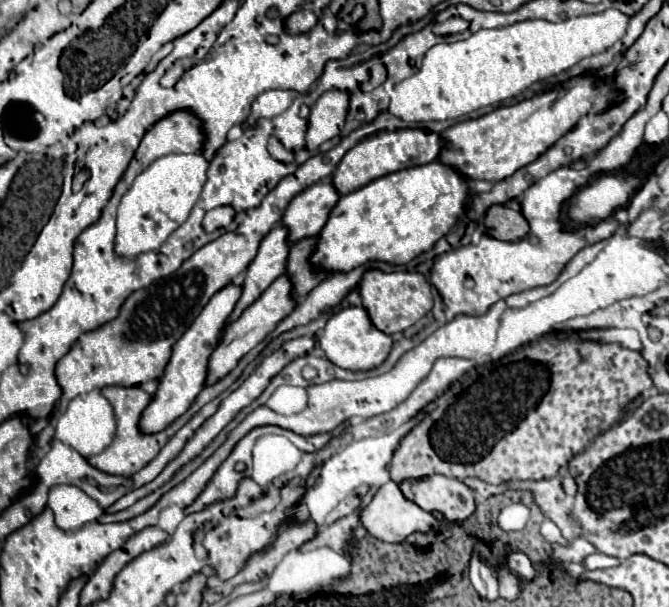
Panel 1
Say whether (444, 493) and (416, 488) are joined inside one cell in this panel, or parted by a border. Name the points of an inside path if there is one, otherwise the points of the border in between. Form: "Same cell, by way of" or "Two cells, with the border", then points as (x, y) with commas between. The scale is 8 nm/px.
Same cell, by way of (430, 494)

